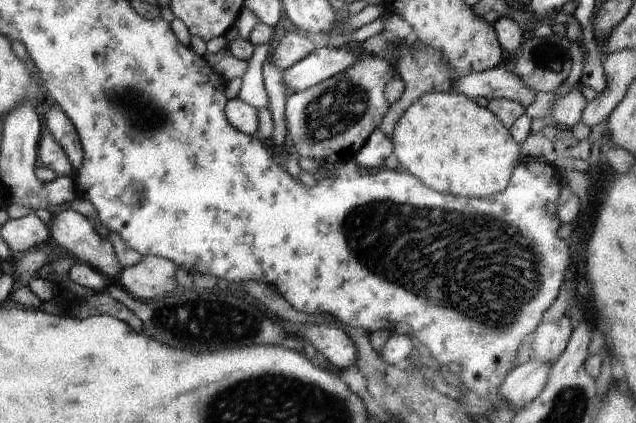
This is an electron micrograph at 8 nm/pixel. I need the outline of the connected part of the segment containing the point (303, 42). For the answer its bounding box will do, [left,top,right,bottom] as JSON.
[273,32,315,70]

